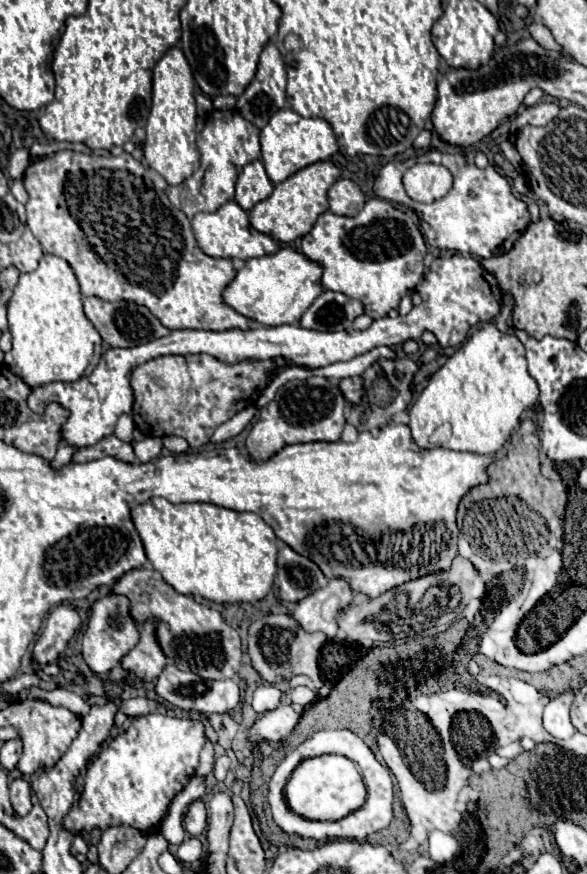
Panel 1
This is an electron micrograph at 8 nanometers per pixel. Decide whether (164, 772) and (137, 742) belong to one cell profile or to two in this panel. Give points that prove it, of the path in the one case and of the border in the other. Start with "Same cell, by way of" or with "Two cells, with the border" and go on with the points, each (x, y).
Same cell, by way of (158, 773)

